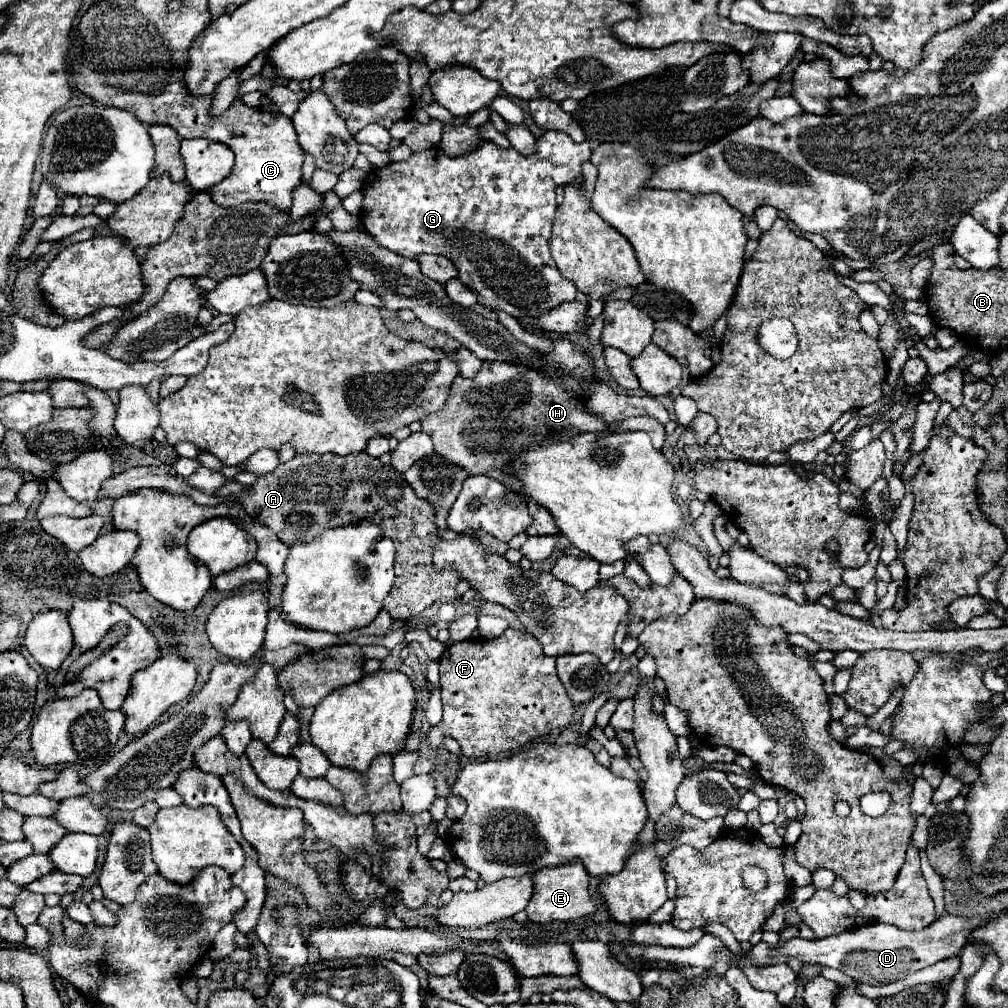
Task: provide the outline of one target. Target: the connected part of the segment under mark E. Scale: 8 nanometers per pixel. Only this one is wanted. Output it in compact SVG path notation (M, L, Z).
M581 861L563 863L557 867L541 869L533 875L533 897L525 907L529 921L549 923L549 921L569 921L593 915L597 911L597 901L589 895L589 873L583 869Z

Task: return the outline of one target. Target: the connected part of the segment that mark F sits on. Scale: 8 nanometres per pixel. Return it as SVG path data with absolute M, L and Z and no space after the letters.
M507 629L495 639L467 639L457 641L445 649L439 659L441 665L441 701L443 719L437 727L431 727L427 743L437 749L443 737L453 737L461 745L461 753L469 759L481 759L497 753L507 753L525 747L539 735L549 735L555 729L569 725L573 715L573 703L569 701L555 669L555 657L543 655L539 641L525 631Z

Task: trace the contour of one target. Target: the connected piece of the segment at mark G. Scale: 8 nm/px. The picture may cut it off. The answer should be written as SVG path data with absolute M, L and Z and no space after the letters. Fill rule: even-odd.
M545 131L541 137L537 137L535 139L535 153L531 153L531 155L523 155L513 147L501 149L493 141L481 141L477 145L477 149L473 149L471 153L459 155L459 157L449 157L441 149L433 147L433 149L427 149L427 151L421 151L421 153L413 153L407 161L393 161L389 165L381 167L381 169L371 169L371 173L365 179L365 191L363 191L365 201L363 201L361 221L363 221L363 227L379 241L379 245L391 249L393 253L399 253L401 257L415 259L419 253L433 253L433 255L449 257L455 263L457 271L459 271L459 279L477 295L477 301L483 307L505 311L515 319L525 317L525 315L539 317L539 313L547 313L547 309L551 309L551 305L549 305L551 301L553 301L553 307L555 307L555 305L561 305L565 301L575 301L577 299L575 285L571 285L571 281L567 281L559 273L559 269L557 269L557 265L555 265L555 261L549 253L549 237L551 237L551 225L553 225L553 215L555 215L555 207L557 207L555 189L571 185L573 181L579 181L581 165L585 161L589 161L589 155L591 155L591 145L587 141L585 143L575 143L571 137L567 137L565 133L559 133L559 131Z

